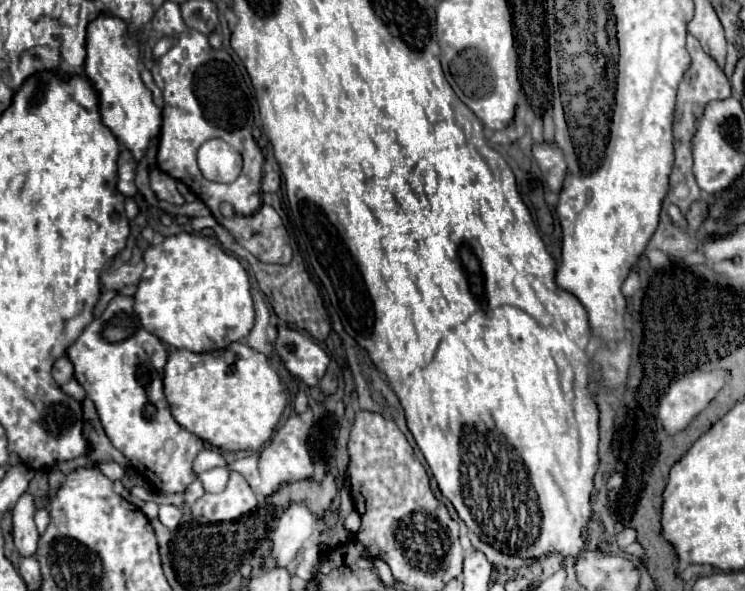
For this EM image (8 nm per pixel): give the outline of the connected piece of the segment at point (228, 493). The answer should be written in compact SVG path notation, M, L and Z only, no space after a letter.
M229 471L229 483L223 493L205 493L191 509L195 517L205 517L207 521L233 521L243 513L257 507L257 495L251 491L249 483L237 471Z

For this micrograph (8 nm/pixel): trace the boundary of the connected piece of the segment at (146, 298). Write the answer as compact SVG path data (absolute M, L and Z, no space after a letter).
M179 233L167 237L161 245L149 247L145 251L145 271L139 281L139 289L135 293L135 313L141 319L141 325L159 337L163 343L173 345L177 349L187 349L193 353L219 349L221 343L243 341L253 323L255 309L253 297L249 293L249 277L243 265L229 253L225 253L219 245L213 245L205 237Z

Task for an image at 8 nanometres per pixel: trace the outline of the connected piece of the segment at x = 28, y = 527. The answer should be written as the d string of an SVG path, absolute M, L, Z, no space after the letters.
M27 491L21 495L21 499L13 509L13 539L19 555L33 555L37 549L39 533L33 523L33 513L35 513L35 499Z

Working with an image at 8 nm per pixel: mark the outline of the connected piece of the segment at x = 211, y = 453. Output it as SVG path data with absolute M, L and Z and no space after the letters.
M207 447L207 449L203 449L195 457L195 461L193 461L193 473L195 475L201 475L203 471L209 471L213 467L227 467L227 461L225 461L225 457L219 451Z

